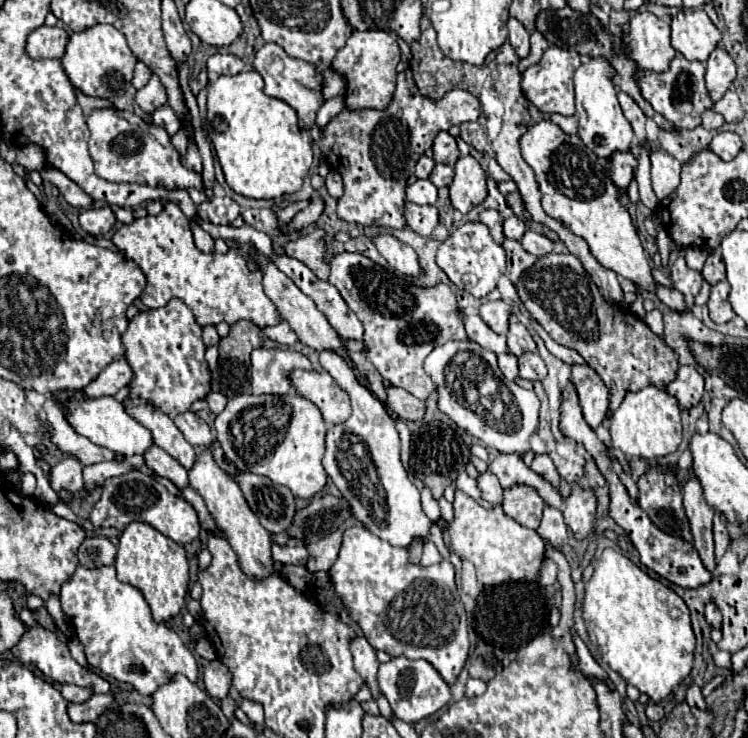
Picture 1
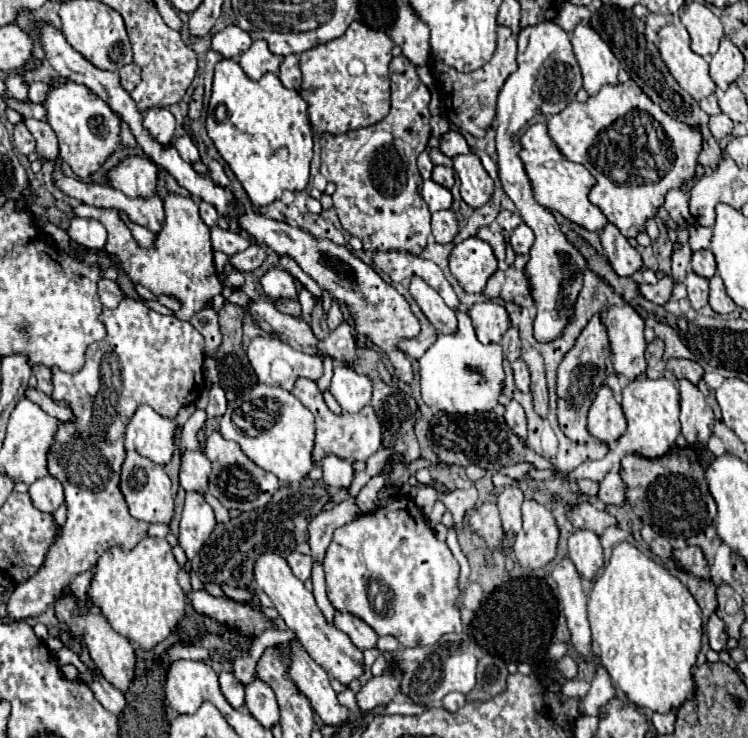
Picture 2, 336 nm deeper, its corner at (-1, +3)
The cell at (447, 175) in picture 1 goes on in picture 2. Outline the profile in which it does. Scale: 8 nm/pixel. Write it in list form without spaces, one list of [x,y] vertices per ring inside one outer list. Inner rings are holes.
[[[434,167],[432,179],[434,179],[438,185],[444,185],[444,187],[452,189],[452,185],[454,185],[454,169],[448,169],[448,167]]]

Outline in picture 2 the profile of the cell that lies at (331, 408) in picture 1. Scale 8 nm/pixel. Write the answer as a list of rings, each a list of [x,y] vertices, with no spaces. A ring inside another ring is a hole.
[[[336,365],[330,391],[338,401],[338,405],[342,407],[342,411],[356,413],[362,407],[370,405],[372,379],[368,375],[356,373],[346,365]]]

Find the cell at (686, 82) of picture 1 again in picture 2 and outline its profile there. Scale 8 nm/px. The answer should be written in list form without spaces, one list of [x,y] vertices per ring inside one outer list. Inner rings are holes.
[[[712,93],[712,95],[708,95],[708,97],[704,97],[702,101],[700,101],[700,107],[708,113],[708,115],[718,115],[720,113],[720,107],[718,107],[718,97]]]

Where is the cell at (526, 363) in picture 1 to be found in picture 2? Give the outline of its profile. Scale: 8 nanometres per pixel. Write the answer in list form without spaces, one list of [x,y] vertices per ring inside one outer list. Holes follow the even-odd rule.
[[[516,359],[512,363],[512,371],[514,371],[514,381],[516,381],[516,389],[520,389],[522,393],[530,391],[530,371],[526,367],[526,363],[522,359]]]

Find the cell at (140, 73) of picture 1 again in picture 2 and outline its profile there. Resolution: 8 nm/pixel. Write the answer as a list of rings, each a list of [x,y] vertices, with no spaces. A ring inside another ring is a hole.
[[[134,63],[120,67],[120,69],[118,69],[118,75],[120,75],[120,85],[122,85],[128,93],[140,83],[140,67],[136,67]]]

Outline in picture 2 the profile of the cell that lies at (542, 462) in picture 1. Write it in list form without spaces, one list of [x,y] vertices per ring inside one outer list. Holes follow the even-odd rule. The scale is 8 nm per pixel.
[[[512,399],[508,401],[508,405],[504,405],[504,419],[520,439],[526,439],[526,415],[518,401]]]

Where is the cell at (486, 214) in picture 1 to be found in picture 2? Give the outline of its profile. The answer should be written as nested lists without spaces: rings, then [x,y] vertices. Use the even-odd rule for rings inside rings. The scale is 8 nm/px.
[[[480,227],[480,231],[478,231],[478,237],[482,239],[482,241],[486,241],[492,249],[494,249],[494,255],[496,255],[496,259],[498,259],[498,263],[500,263],[500,269],[504,269],[504,267],[508,267],[506,263],[504,263],[504,251],[506,251],[506,243],[504,243],[504,237],[502,237],[502,233],[496,229],[490,229],[490,227]]]

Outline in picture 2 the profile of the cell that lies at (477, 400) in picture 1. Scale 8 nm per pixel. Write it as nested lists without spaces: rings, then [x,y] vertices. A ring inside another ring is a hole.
[[[464,309],[456,311],[458,331],[454,335],[438,335],[436,343],[418,359],[422,401],[448,413],[492,411],[504,387],[502,347],[482,345],[476,339],[472,321]]]

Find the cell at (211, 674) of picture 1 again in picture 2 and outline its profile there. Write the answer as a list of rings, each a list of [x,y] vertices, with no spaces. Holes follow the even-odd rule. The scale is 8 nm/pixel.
[[[230,671],[220,673],[220,687],[222,687],[222,693],[224,693],[226,701],[234,709],[240,709],[244,705],[244,685]]]

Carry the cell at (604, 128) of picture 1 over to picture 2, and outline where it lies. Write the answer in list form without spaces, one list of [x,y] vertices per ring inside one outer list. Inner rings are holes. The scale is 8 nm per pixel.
[[[576,25],[576,29],[572,31],[572,47],[582,69],[584,89],[590,95],[596,95],[604,85],[618,83],[616,75],[620,61],[614,57],[608,43],[604,43],[604,39],[600,39],[600,35],[592,31],[592,25]]]

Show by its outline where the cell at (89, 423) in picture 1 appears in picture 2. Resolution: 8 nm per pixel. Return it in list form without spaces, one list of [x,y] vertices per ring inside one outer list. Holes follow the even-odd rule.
[[[142,405],[126,427],[126,451],[138,451],[158,465],[170,463],[174,455],[176,421],[158,415],[152,407]]]

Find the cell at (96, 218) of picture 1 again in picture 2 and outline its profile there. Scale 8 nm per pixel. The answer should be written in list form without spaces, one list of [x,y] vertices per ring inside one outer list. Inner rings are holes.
[[[74,217],[70,221],[68,235],[78,247],[90,249],[90,251],[100,251],[106,243],[106,229],[100,221],[94,221],[94,219]]]

